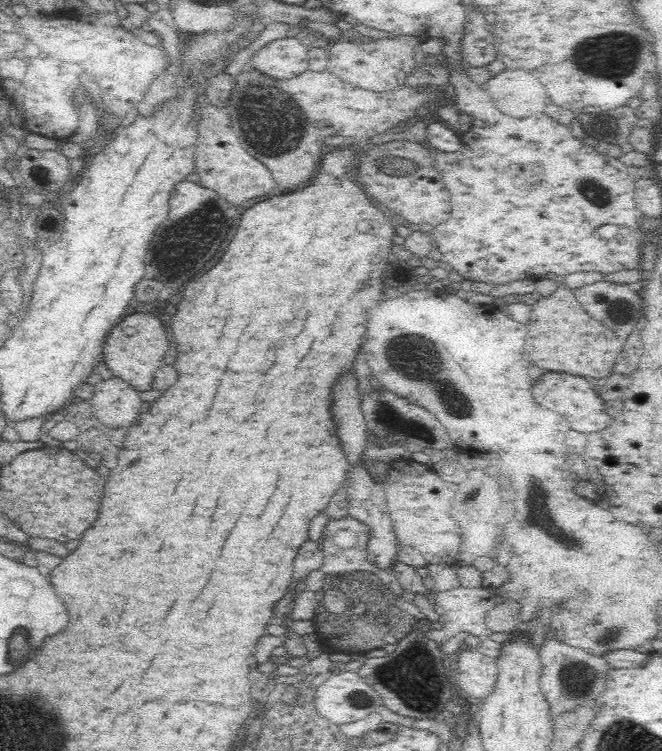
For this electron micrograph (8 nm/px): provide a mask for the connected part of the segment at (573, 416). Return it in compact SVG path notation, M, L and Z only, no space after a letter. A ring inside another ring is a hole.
M548 372L538 382L534 382L532 394L534 394L536 402L544 404L544 408L560 412L568 420L573 421L574 425L578 422L588 422L588 426L600 426L600 422L608 422L608 414L603 413L604 406L600 394L596 394L596 389L588 384L586 378Z

